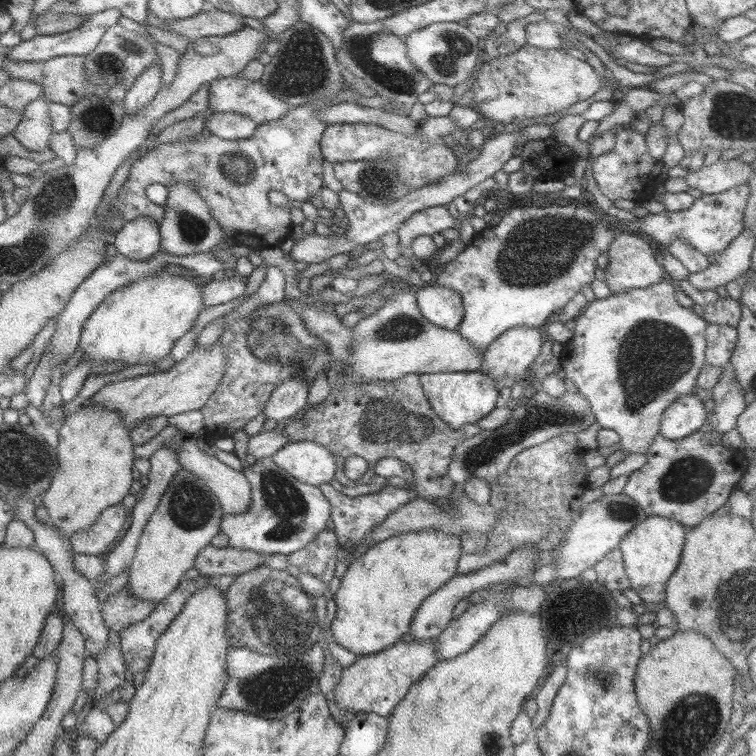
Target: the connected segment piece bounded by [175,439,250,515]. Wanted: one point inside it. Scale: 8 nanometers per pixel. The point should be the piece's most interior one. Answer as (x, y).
(230, 488)

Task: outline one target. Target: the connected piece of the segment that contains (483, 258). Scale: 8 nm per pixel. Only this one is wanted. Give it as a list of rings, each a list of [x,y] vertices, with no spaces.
[[[549,205],[547,208],[511,208],[508,212],[503,214],[500,217],[499,222],[491,223],[487,225],[481,231],[478,231],[473,234],[471,238],[471,243],[462,251],[459,251],[459,254],[455,255],[455,258],[452,258],[446,266],[442,267],[442,270],[439,271],[435,282],[439,286],[447,287],[457,293],[457,296],[461,297],[461,304],[463,307],[463,318],[457,326],[457,333],[465,340],[469,341],[475,349],[479,351],[484,351],[487,346],[491,344],[505,330],[515,328],[519,325],[524,327],[535,328],[543,324],[543,321],[553,314],[555,310],[559,310],[563,305],[579,290],[583,284],[589,284],[592,280],[595,279],[593,270],[596,267],[595,258],[603,252],[607,252],[611,240],[613,240],[614,235],[617,233],[617,229],[610,226],[605,220],[602,219],[600,213],[593,214],[589,209],[583,207],[573,207],[573,206],[560,206],[560,205]]]

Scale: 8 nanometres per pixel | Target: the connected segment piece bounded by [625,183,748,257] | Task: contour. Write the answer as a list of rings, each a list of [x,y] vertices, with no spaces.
[[[743,183],[737,186],[732,186],[729,190],[718,194],[702,195],[701,198],[695,199],[691,206],[685,210],[669,212],[661,211],[657,214],[647,214],[635,222],[625,222],[629,229],[629,234],[640,236],[647,235],[653,239],[655,243],[661,246],[673,241],[673,239],[681,239],[685,241],[697,252],[707,256],[715,256],[721,252],[727,243],[733,240],[737,234],[743,229],[743,211],[745,203],[748,200],[748,186]]]

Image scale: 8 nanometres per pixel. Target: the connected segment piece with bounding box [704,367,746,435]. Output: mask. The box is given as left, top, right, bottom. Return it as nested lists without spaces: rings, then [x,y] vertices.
[[[723,367],[715,386],[709,391],[713,398],[713,408],[706,414],[706,430],[723,434],[734,428],[739,414],[746,408],[739,386],[733,381],[730,369]]]

